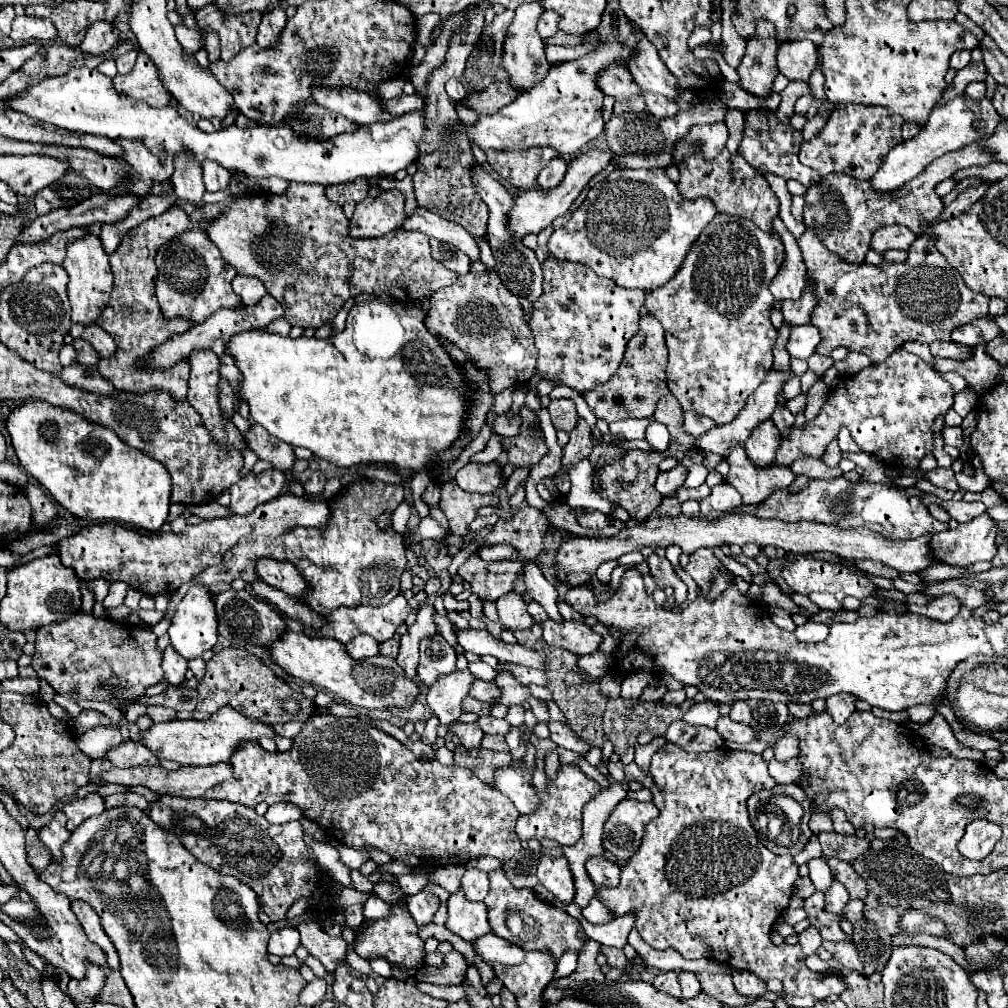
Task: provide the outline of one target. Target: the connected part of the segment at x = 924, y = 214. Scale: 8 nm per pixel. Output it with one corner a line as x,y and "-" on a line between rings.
977,140
958,152
946,152
946,156
934,160
920,176
910,180
910,184
890,194
878,194
872,190
870,182
860,182
846,174
830,174
822,178
816,186
808,188
804,196
806,200
804,224
816,226
816,234
820,234
820,240
826,244
826,248
836,252
842,260
864,262
864,256
870,250
870,236
876,228
890,224
904,224
912,232
922,234
922,224
936,220
944,208
942,199
934,192
938,182
950,178
954,172
962,168
986,166
991,162
994,160
986,151
984,140

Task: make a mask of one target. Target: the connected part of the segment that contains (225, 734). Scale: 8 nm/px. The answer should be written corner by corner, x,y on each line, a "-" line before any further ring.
224,706
212,716
204,720
170,720
162,724
154,724
148,732
142,732
142,744
152,750
154,756
174,760
182,766
208,766
216,762
228,762
232,754
240,748
244,742
258,742
262,736
276,740
278,734
270,724
262,724
258,720
250,720
242,716
232,706

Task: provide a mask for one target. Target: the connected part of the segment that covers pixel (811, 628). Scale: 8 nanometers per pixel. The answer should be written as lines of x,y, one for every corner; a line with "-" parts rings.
806,622
794,630
794,634
800,642
822,642
822,640
826,640
828,632
830,632
830,628
822,622

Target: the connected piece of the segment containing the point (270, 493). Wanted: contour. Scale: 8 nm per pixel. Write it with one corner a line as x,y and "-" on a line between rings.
264,470
260,474
248,474
232,486
232,512
250,514
258,504
274,500
288,486
288,478
278,470

